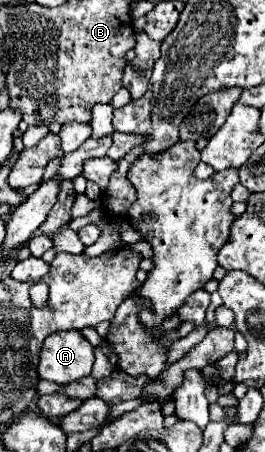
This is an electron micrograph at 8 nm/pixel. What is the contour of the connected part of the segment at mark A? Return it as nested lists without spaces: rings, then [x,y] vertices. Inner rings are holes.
[[[58,331],[46,337],[40,349],[38,377],[68,385],[90,375],[94,363],[94,349],[80,331]]]

